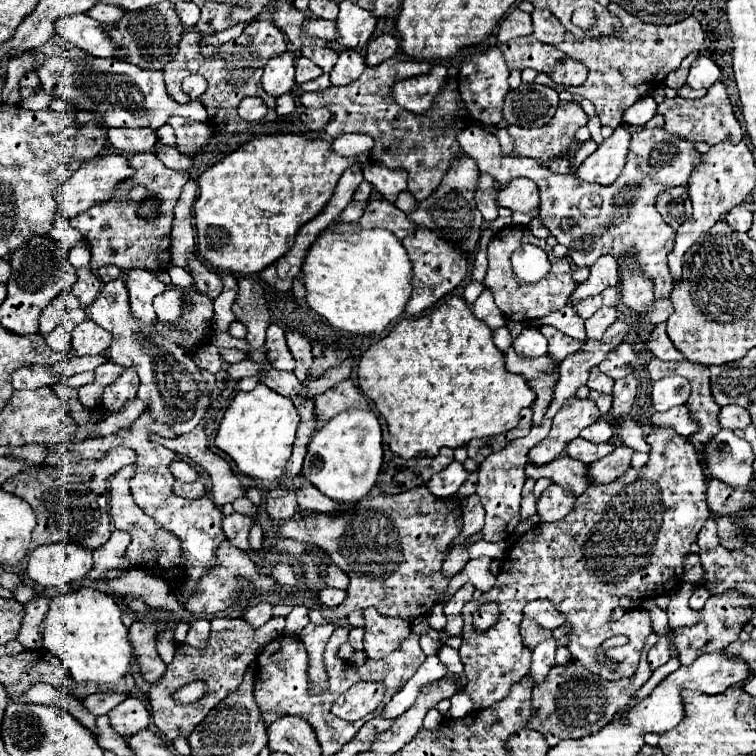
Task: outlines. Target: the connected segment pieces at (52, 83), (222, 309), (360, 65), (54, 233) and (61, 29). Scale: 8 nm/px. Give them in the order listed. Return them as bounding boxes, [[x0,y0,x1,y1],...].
[[36,56,206,128],[214,272,236,332],[330,50,366,86],[50,216,80,250],[56,14,116,56]]

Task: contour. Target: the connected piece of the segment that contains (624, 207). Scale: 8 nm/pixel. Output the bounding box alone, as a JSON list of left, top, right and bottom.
[458,124,700,300]

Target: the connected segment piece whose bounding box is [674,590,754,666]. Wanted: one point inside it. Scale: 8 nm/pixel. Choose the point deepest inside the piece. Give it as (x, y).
(724, 615)

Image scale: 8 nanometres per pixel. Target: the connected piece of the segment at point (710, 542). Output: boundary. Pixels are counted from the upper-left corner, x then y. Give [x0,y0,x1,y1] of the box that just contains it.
[698,518,718,548]

